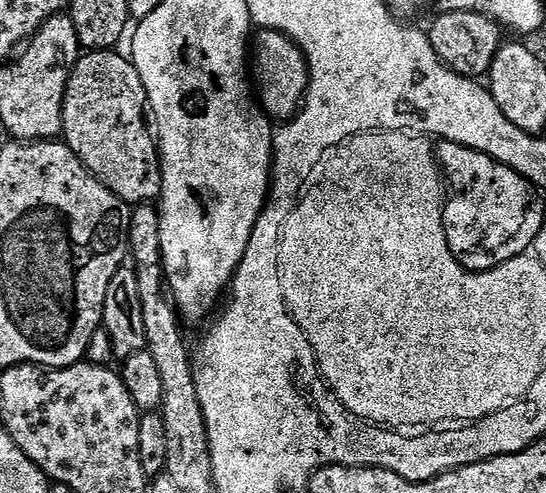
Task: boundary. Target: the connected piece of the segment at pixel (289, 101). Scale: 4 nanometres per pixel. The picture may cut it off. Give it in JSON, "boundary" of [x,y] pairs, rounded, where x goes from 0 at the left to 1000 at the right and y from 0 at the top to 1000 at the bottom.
{"boundary":[[[473,63],[460,81],[460,162],[467,172],[469,201],[495,245],[535,243],[566,178],[566,136],[549,93],[516,65]]]}

